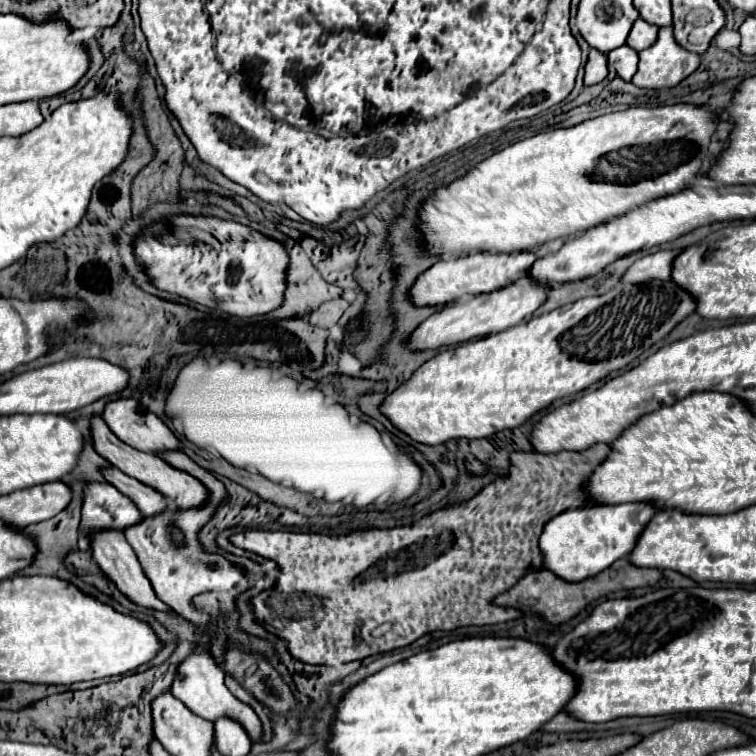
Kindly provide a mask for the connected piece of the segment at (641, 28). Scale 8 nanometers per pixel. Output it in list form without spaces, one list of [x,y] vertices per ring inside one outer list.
[[[636,20],[636,24],[632,26],[630,34],[628,34],[628,40],[626,44],[636,50],[636,52],[642,52],[646,48],[650,48],[654,42],[656,42],[656,34],[658,34],[658,28],[656,26],[650,26],[648,22],[644,20]]]

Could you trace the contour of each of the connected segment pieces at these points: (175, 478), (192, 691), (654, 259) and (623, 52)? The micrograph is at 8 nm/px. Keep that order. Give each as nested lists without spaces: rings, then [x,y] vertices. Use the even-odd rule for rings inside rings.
[[[100,416],[92,418],[92,436],[94,436],[94,446],[96,450],[116,468],[120,468],[124,474],[144,482],[146,486],[152,486],[156,492],[160,492],[164,498],[168,498],[176,508],[180,510],[188,510],[188,508],[200,508],[206,504],[208,500],[208,488],[196,480],[192,474],[182,472],[174,466],[170,466],[166,460],[162,460],[156,454],[148,454],[148,452],[140,452],[128,444],[124,444],[120,438],[116,438],[110,428],[104,424],[104,420]]]
[[[196,648],[178,668],[178,676],[170,688],[172,696],[176,696],[190,712],[198,714],[200,718],[204,720],[218,720],[218,718],[232,718],[236,720],[244,730],[246,734],[250,736],[252,742],[262,742],[262,722],[260,718],[256,716],[256,712],[240,702],[226,686],[224,686],[224,672],[216,666],[216,662],[212,660],[212,656],[204,650],[204,648]]]
[[[658,250],[654,254],[648,254],[630,266],[622,280],[630,284],[638,284],[644,280],[668,280],[672,262],[678,254],[680,250]]]
[[[626,44],[608,54],[608,68],[614,70],[626,82],[630,82],[632,76],[636,74],[636,66],[638,66],[638,54],[632,52]]]

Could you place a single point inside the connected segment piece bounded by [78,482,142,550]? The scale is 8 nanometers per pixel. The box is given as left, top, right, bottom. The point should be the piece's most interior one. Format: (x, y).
(104, 508)

